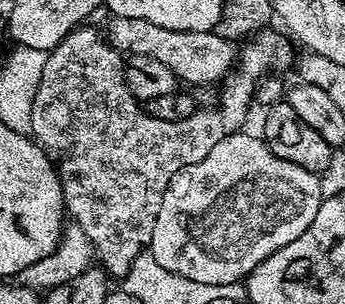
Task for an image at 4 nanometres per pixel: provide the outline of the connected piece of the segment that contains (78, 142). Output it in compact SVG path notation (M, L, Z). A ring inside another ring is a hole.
M89 24L82 25L80 28L72 30L66 38L58 44L54 50L48 51L49 59L47 64L43 64L43 80L39 80L39 92L35 92L35 104L31 108L31 128L33 129L32 137L38 146L44 150L50 162L57 168L57 178L61 181L63 188L63 196L65 197L65 208L68 217L72 221L77 222L83 228L83 232L89 237L93 243L93 249L99 255L100 261L103 263L103 269L110 279L120 280L125 277L125 273L131 268L131 264L135 264L135 260L139 255L146 253L149 249L149 241L151 240L151 232L155 228L155 216L159 216L159 207L163 204L163 192L167 188L167 184L181 170L185 170L191 164L199 164L199 160L203 160L203 156L207 156L207 152L211 152L211 148L215 148L215 144L219 144L219 140L223 140L227 136L238 133L242 129L241 126L245 122L245 113L249 110L249 105L253 106L255 99L254 94L261 79L272 75L274 72L283 72L294 65L293 58L294 43L280 29L266 28L258 31L244 43L245 47L240 47L239 53L235 58L235 67L237 70L230 69L224 75L223 81L220 83L221 99L217 102L214 110L204 110L198 108L194 110L191 116L187 116L187 120L179 120L178 122L168 122L167 120L159 120L152 118L151 115L145 113L142 103L131 96L131 92L125 83L125 75L122 67L119 65L118 51L109 45L108 41L97 30L92 30Z

